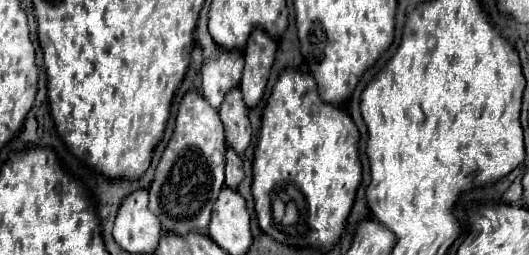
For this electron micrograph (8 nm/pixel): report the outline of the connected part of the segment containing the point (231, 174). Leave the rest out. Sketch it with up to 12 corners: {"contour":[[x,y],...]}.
{"contour":[[226,152],[226,186],[236,190],[244,180],[242,160]]}

